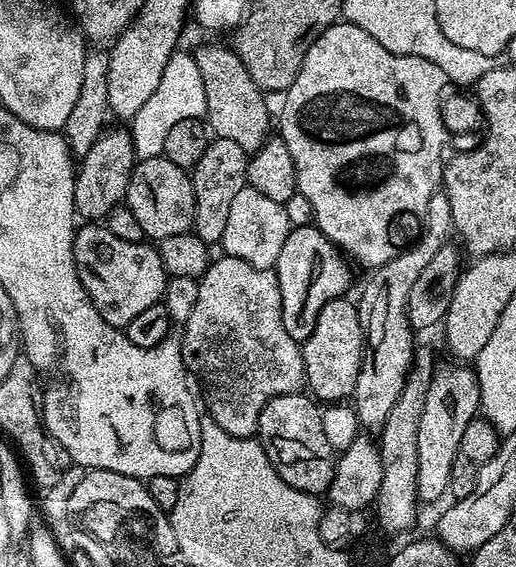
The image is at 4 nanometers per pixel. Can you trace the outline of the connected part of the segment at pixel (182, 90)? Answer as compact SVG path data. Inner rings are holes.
M176 55L164 67L164 76L160 79L160 87L152 91L152 99L136 111L128 128L134 140L135 158L163 156L164 139L168 139L168 131L181 121L196 121L205 118L206 100L204 99L204 83L200 79L200 71L194 65L193 56Z

